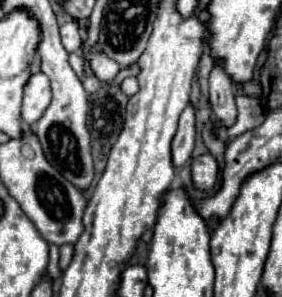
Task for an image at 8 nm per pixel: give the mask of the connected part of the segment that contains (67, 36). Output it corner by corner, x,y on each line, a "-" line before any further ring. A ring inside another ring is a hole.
68,21
60,27
60,37
62,37
62,45
66,47
68,53
74,53
74,51
80,51
80,45
82,45
82,39
80,39
80,33
78,33
78,23
76,21

